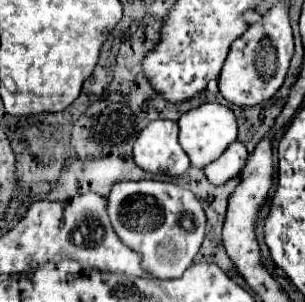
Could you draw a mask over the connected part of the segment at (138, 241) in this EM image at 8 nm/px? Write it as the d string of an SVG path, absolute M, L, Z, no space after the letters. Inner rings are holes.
M141 180L141 182L119 182L107 196L109 218L117 236L133 250L143 256L143 266L157 278L179 278L193 262L205 238L205 212L199 200L183 186ZM133 196L151 196L155 202L133 202Z

